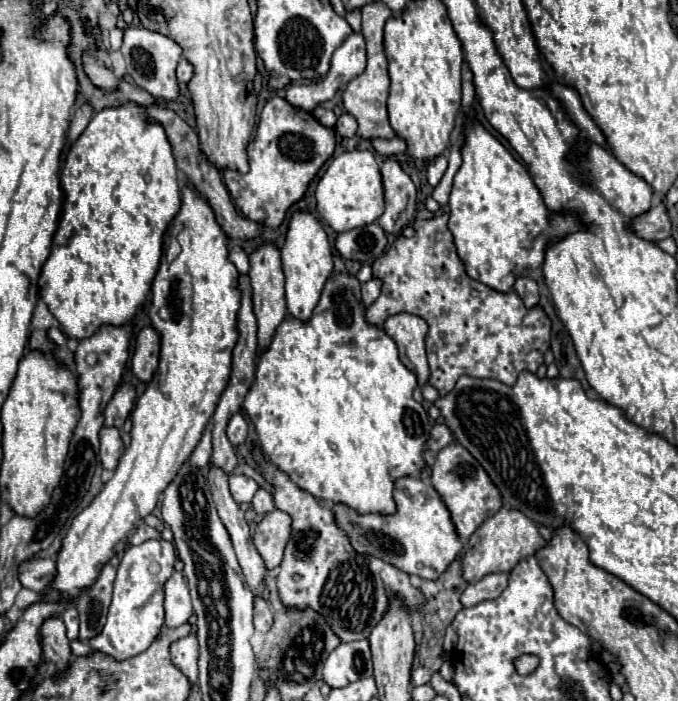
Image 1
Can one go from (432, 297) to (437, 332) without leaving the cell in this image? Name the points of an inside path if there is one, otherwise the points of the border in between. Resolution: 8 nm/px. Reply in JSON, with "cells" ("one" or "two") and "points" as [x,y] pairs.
{"cells":"one","points":[[430,315]]}

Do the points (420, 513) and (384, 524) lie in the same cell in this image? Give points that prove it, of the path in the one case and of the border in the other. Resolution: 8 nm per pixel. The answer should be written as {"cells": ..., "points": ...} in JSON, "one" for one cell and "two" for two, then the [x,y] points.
{"cells":"one","points":[[402,528]]}

